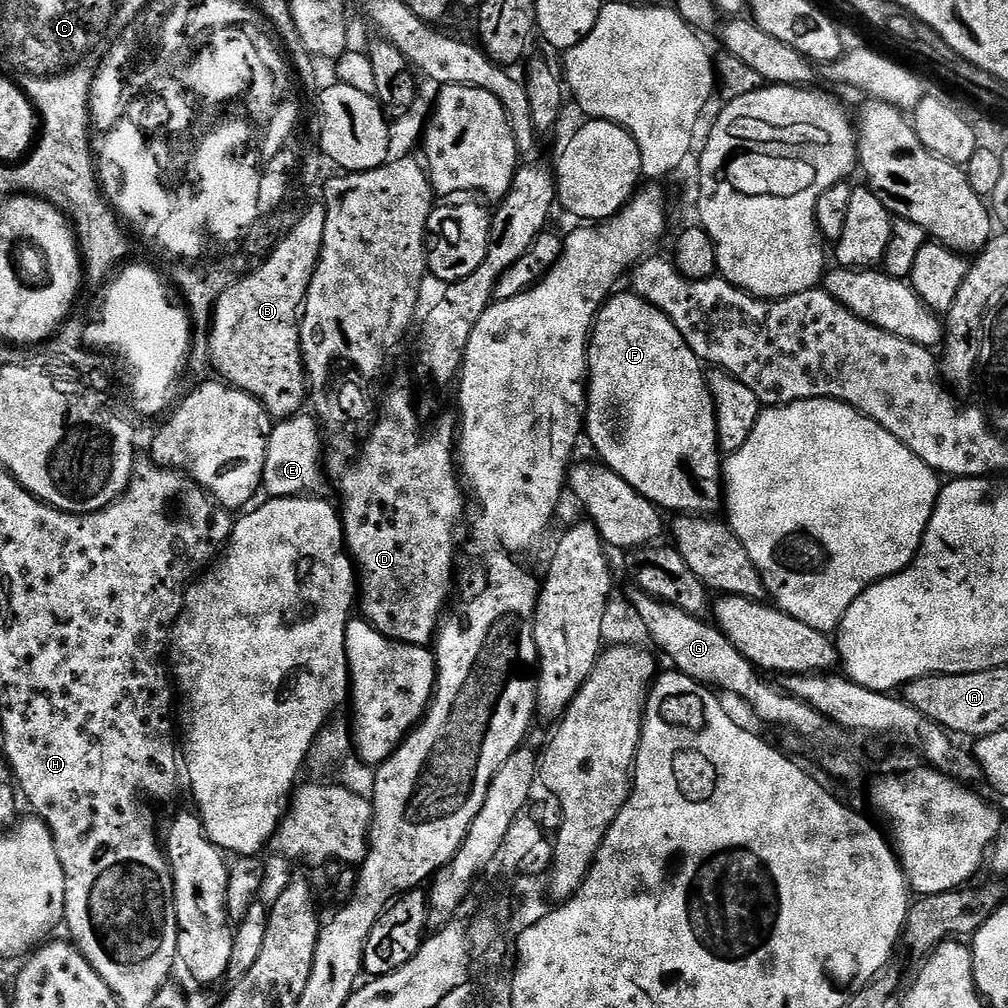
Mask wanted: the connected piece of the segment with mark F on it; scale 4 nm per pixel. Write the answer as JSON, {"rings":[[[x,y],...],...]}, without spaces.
{"rings":[[[631,290],[617,291],[609,295],[604,306],[596,315],[596,322],[592,325],[592,334],[588,338],[588,410],[584,414],[586,440],[592,443],[605,468],[614,470],[638,492],[644,495],[660,510],[669,508],[672,514],[716,514],[722,508],[722,453],[718,442],[718,426],[716,425],[716,404],[708,389],[708,377],[705,365],[690,350],[686,338],[678,334],[678,326],[662,314],[653,304],[647,304],[641,296]]]}

